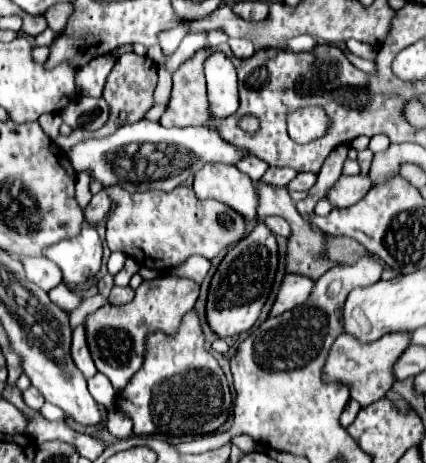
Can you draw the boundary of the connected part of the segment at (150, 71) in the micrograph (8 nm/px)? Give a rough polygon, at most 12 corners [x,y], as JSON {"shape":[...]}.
{"shape":[[124,54],[108,75],[110,120],[98,132],[74,130],[54,140],[70,150],[138,122],[154,106],[158,66]]}

